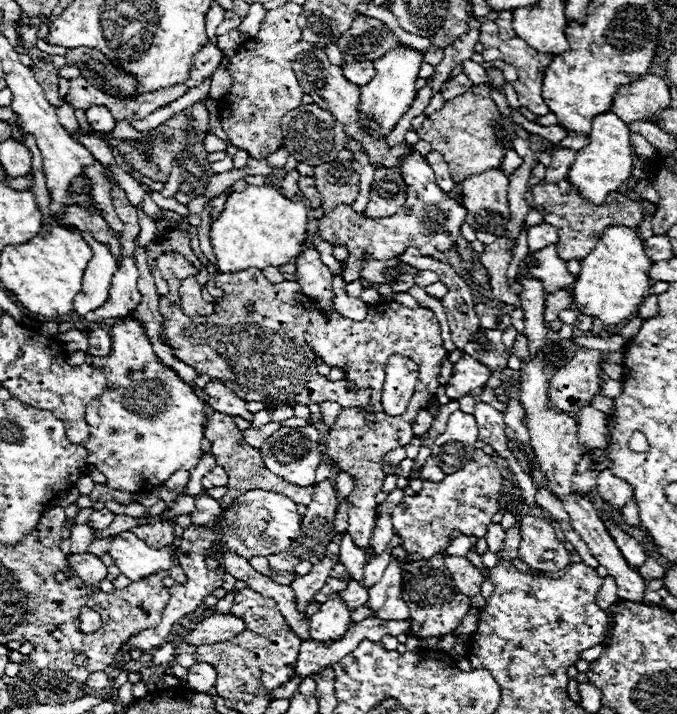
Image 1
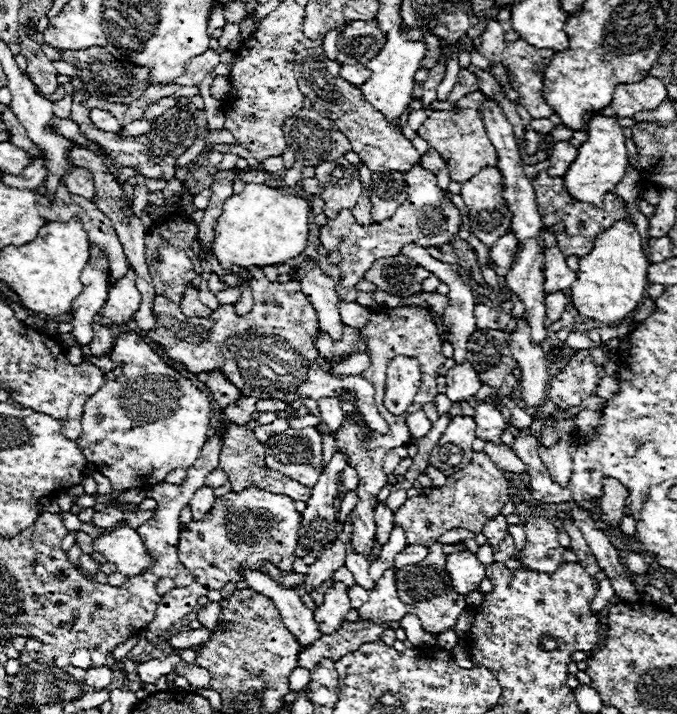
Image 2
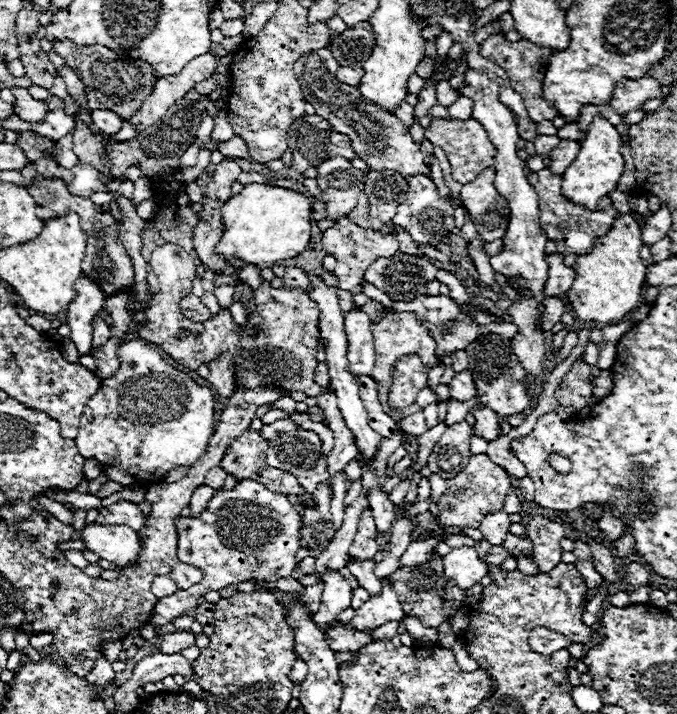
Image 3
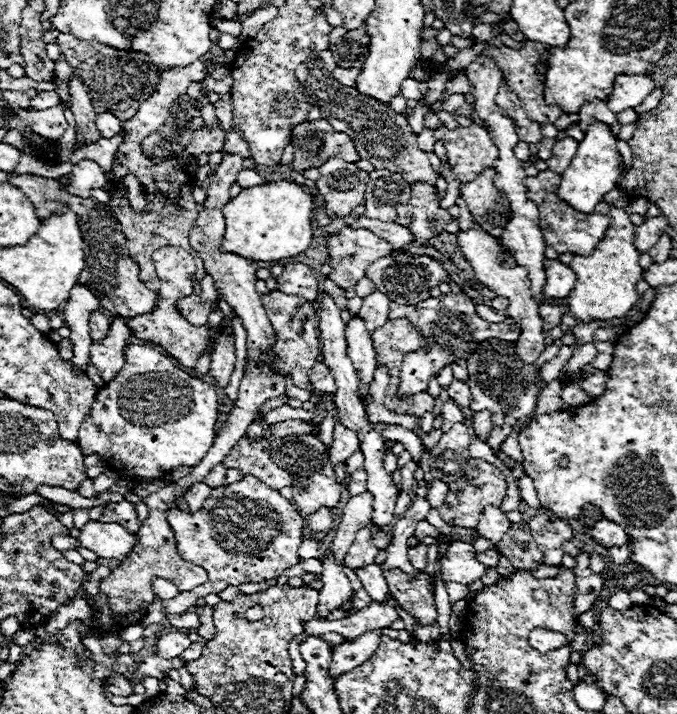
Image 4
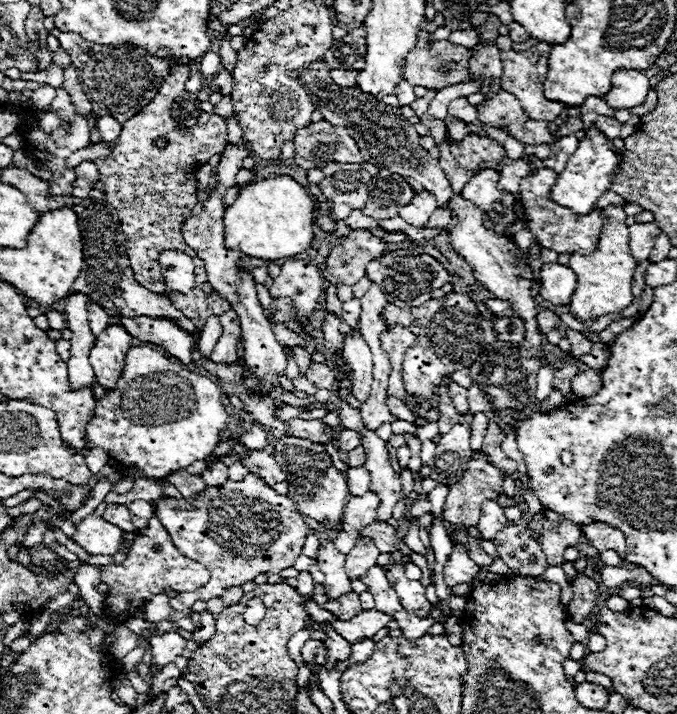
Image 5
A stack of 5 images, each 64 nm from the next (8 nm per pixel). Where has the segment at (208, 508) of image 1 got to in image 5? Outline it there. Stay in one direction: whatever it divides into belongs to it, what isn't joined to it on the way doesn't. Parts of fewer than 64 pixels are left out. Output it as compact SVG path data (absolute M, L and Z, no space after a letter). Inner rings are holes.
M176 470L172 474L168 474L166 482L170 482L172 486L178 488L178 492L188 498L188 496L194 496L196 492L202 492L206 488L206 484L202 482L202 478L198 474L190 474L186 470Z

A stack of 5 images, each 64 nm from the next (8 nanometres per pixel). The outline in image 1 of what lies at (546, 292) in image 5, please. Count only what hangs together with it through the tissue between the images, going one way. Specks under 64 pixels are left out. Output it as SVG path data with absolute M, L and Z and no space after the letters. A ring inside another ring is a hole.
M554 244L534 252L538 266L532 268L532 276L540 278L544 284L544 290L548 294L558 292L562 288L570 288L570 284L576 280L576 276L572 276L566 268L566 260L562 260L558 256L558 248Z

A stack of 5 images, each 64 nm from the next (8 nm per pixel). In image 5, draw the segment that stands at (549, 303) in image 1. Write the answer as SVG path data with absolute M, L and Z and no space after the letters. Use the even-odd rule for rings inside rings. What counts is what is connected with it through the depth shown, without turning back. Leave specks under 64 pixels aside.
M542 310L542 312L538 312L536 322L538 322L540 332L542 334L548 334L548 332L552 332L560 324L560 318L554 312L550 312L550 310Z

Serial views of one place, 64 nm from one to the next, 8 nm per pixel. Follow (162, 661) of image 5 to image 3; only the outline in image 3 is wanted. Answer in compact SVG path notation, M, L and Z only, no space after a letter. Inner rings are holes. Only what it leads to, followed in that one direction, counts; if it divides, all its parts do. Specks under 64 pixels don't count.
M172 632L172 634L164 634L162 642L160 642L160 652L162 654L180 654L184 648L194 646L196 636L192 632Z

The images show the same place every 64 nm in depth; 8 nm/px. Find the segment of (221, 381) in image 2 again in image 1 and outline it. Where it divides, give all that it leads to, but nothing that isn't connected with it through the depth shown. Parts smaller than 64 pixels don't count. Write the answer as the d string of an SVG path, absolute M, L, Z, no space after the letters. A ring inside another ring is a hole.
M210 380L204 388L206 392L206 402L222 414L228 416L242 416L246 420L252 420L252 414L246 410L246 402L240 400L232 390L228 390L220 380Z

